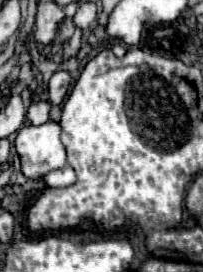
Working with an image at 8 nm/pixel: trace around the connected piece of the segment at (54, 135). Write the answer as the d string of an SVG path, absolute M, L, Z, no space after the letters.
M49 120L39 126L23 126L17 134L17 154L23 174L31 180L39 180L43 174L67 166L59 122Z

